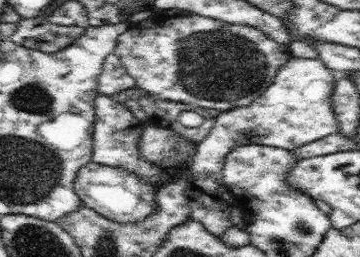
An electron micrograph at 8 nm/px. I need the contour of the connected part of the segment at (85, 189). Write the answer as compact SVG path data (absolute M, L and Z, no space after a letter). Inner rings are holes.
M90 161L78 170L74 189L84 205L96 210L100 215L124 224L132 224L132 222L136 224L136 222L146 220L148 216L157 211L156 194L161 185L179 179L180 171L185 168L188 169L190 165L185 165L181 161L163 161L156 166L160 175L158 181L152 183L143 180L130 170L113 168Z

